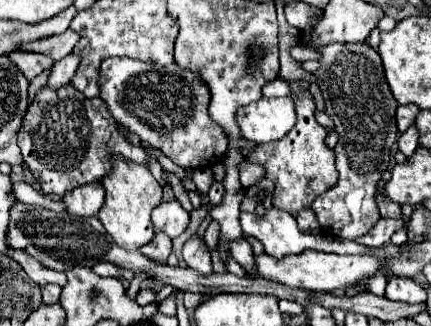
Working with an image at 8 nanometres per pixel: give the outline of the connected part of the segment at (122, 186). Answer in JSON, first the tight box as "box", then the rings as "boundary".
{"box":[98,158,162,250],"boundary":[[[112,158],[114,170],[102,180],[106,188],[106,202],[98,212],[98,218],[114,242],[124,250],[140,250],[146,242],[154,238],[154,224],[150,220],[152,210],[162,202],[162,186],[154,180],[152,172],[146,166]]]}

